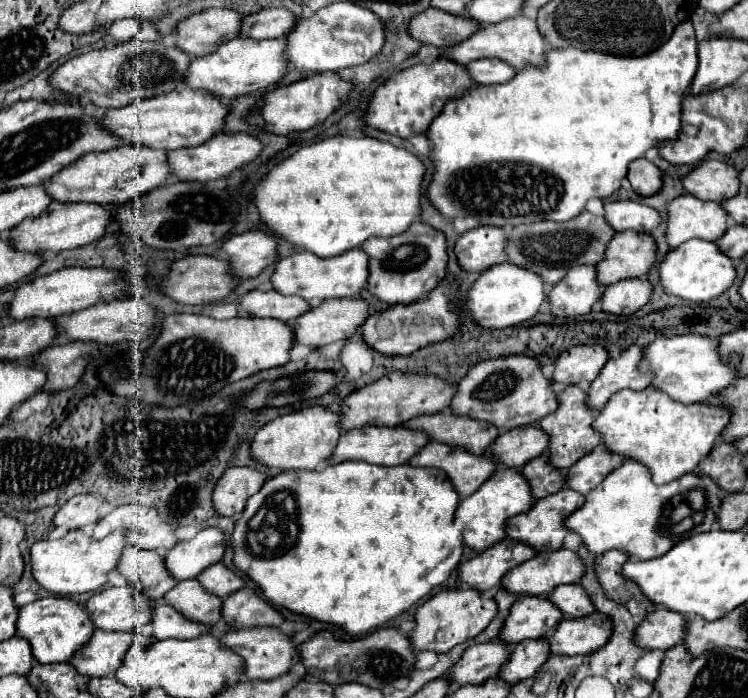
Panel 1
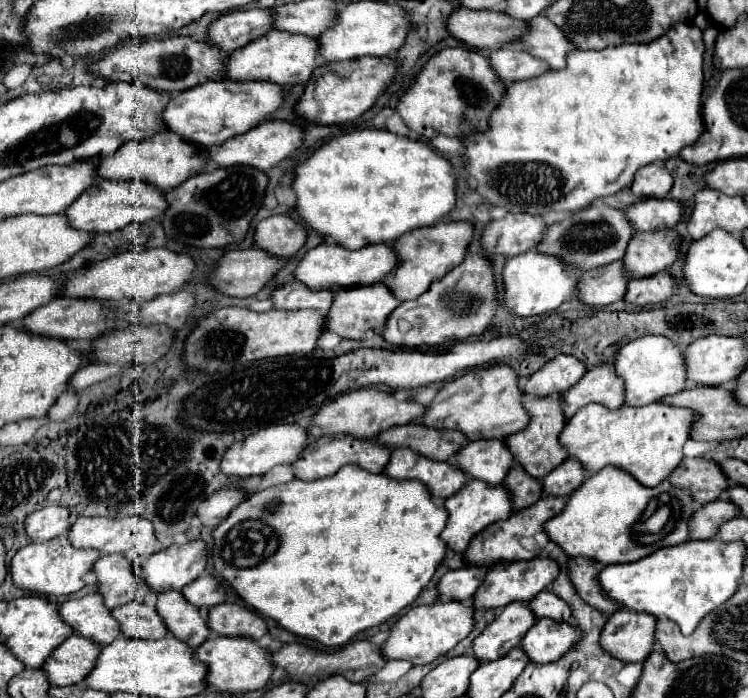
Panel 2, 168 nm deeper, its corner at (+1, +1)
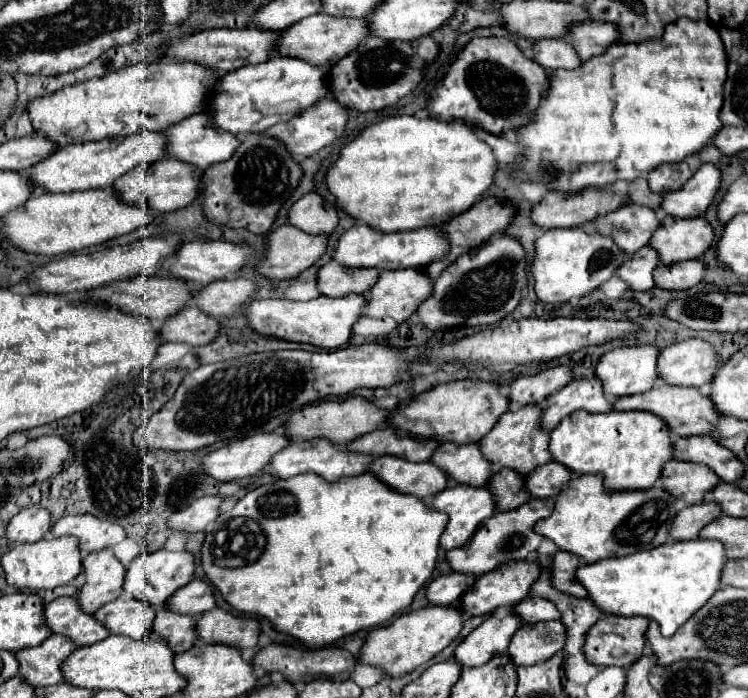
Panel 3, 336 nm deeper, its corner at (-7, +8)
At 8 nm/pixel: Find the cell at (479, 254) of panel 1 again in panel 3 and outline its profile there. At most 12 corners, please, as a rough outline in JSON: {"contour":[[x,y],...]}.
{"contour":[[595,188],[547,192],[529,218],[543,232],[577,228],[621,206]]}

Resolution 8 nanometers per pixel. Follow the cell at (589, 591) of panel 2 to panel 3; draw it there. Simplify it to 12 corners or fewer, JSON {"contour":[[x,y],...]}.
{"contour":[[555,552],[553,586],[577,598],[587,598],[575,570],[579,556]]}

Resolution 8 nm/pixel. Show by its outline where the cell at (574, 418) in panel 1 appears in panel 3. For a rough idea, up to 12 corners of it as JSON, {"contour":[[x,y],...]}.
{"contour":[[539,404],[511,408],[479,442],[523,476],[551,462]]}

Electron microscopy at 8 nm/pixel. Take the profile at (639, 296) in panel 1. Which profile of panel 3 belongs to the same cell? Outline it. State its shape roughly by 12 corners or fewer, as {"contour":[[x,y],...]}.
{"contour":[[703,262],[657,266],[661,290],[689,290],[701,282]]}

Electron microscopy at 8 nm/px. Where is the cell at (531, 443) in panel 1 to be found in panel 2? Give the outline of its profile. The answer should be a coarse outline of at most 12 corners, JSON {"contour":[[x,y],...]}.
{"contour":[[469,441],[455,467],[501,485],[513,463],[503,441]]}

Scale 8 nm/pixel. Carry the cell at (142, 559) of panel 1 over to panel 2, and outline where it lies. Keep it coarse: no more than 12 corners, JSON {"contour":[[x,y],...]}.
{"contour":[[125,555],[93,569],[103,605],[143,601],[149,587]]}

